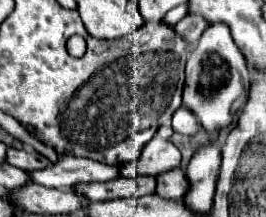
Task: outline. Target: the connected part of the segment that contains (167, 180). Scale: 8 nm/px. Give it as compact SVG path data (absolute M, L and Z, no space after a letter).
M171 169L167 173L159 173L159 175L155 175L155 181L157 181L155 195L165 197L165 199L181 199L183 193L187 191L187 179L181 169Z

